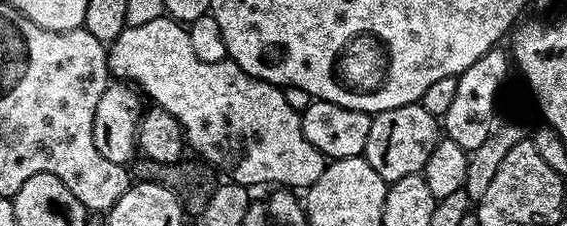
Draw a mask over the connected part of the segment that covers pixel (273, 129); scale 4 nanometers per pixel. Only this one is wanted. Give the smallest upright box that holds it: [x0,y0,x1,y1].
[107,16,328,192]

